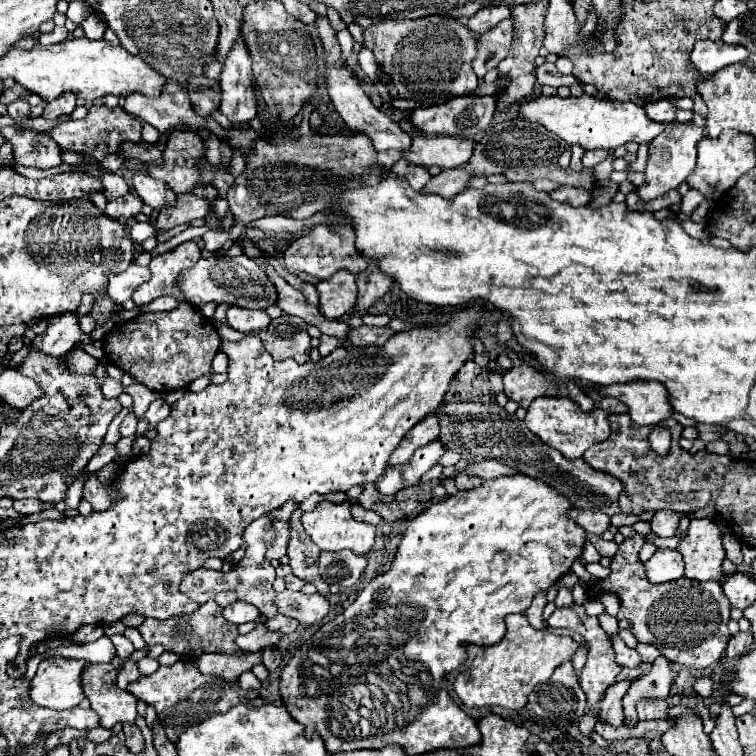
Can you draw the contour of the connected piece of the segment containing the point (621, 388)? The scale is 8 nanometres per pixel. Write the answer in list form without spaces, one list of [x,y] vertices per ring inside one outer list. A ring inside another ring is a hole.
[[[637,379],[629,383],[593,387],[603,397],[615,397],[623,405],[627,405],[629,417],[631,421],[635,421],[635,425],[657,425],[673,413],[671,405],[667,405],[667,391],[663,389],[663,385],[659,385],[659,381]]]

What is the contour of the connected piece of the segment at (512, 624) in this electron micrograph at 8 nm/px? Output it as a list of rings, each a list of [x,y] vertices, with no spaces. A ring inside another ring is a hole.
[[[509,615],[507,617],[507,633],[493,647],[475,647],[469,645],[469,667],[459,673],[455,679],[455,693],[467,707],[485,707],[499,705],[505,709],[523,709],[527,705],[527,697],[535,685],[547,681],[551,673],[565,661],[569,661],[579,643],[571,637],[553,635],[541,629],[531,627],[525,615]]]

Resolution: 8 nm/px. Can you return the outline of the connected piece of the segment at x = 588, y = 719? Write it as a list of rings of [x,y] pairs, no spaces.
[[[585,714],[579,718],[579,729],[580,732],[590,737],[591,733],[594,731],[596,724],[596,717],[593,714]]]

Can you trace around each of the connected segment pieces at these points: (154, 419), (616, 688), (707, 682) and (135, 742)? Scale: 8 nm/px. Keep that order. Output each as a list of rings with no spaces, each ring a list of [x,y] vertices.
[[[155,399],[155,401],[149,405],[149,409],[145,411],[143,419],[147,419],[151,427],[155,427],[155,425],[157,425],[159,421],[163,421],[167,415],[169,415],[169,403],[167,403],[165,399]]]
[[[615,683],[611,689],[607,689],[601,705],[599,705],[599,721],[611,725],[611,727],[621,727],[623,725],[623,709],[621,709],[621,699],[625,697],[627,689],[631,683]]]
[[[709,677],[697,679],[693,687],[695,687],[695,691],[703,697],[703,701],[711,701],[711,699],[713,699],[713,681],[711,681]]]
[[[123,723],[123,733],[125,733],[125,743],[133,753],[139,753],[143,749],[143,737],[141,731],[135,723]]]

